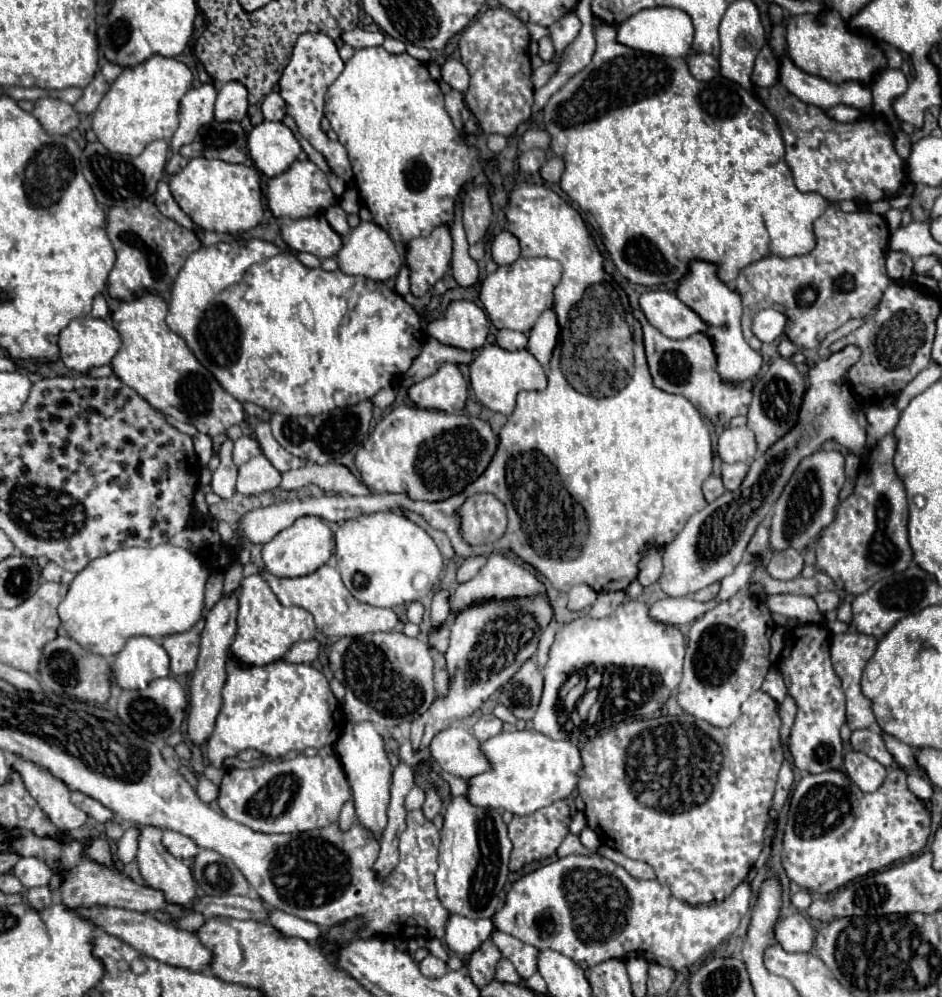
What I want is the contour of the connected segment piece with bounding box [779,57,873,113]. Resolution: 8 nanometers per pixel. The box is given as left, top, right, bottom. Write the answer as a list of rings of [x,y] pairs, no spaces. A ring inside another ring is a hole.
[[[789,57],[781,59],[779,81],[783,85],[787,85],[787,89],[801,101],[805,101],[809,105],[817,105],[821,109],[831,109],[831,107],[843,103],[843,105],[849,105],[849,107],[855,107],[855,109],[861,109],[867,113],[871,111],[873,97],[865,83],[825,81],[821,77],[801,71]]]

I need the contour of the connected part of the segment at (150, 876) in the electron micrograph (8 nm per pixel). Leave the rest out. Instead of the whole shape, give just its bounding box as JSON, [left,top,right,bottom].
[137,827,195,911]

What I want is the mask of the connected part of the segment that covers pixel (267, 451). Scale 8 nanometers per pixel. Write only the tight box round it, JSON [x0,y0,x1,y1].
[255,421,305,473]

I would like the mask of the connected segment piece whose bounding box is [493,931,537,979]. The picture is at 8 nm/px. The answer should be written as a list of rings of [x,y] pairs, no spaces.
[[[501,931],[493,933],[493,943],[499,947],[503,957],[515,965],[523,979],[529,979],[537,971],[537,949],[533,945],[527,945]]]

